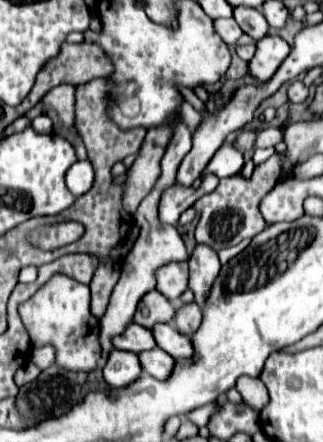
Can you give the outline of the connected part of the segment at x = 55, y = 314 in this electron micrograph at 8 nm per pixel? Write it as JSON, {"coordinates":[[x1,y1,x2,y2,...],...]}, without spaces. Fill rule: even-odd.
{"coordinates":[[57,275,19,309,23,325,29,329,33,347,53,345,57,349,57,365,69,371,93,371,101,357,101,349,97,349,99,321,93,321,90,300,89,285]]}

